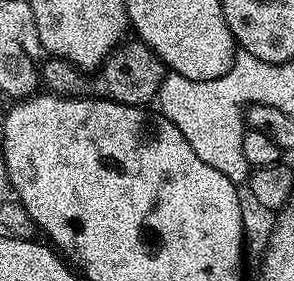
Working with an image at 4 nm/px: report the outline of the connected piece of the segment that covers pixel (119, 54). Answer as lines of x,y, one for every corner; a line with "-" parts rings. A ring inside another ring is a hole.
139,40
125,41
113,50
98,72
79,70
61,58
49,57
40,66
40,80
43,89
50,94
63,98
105,98
127,106
147,107
147,102
157,101
166,67
161,58
153,54
152,49

